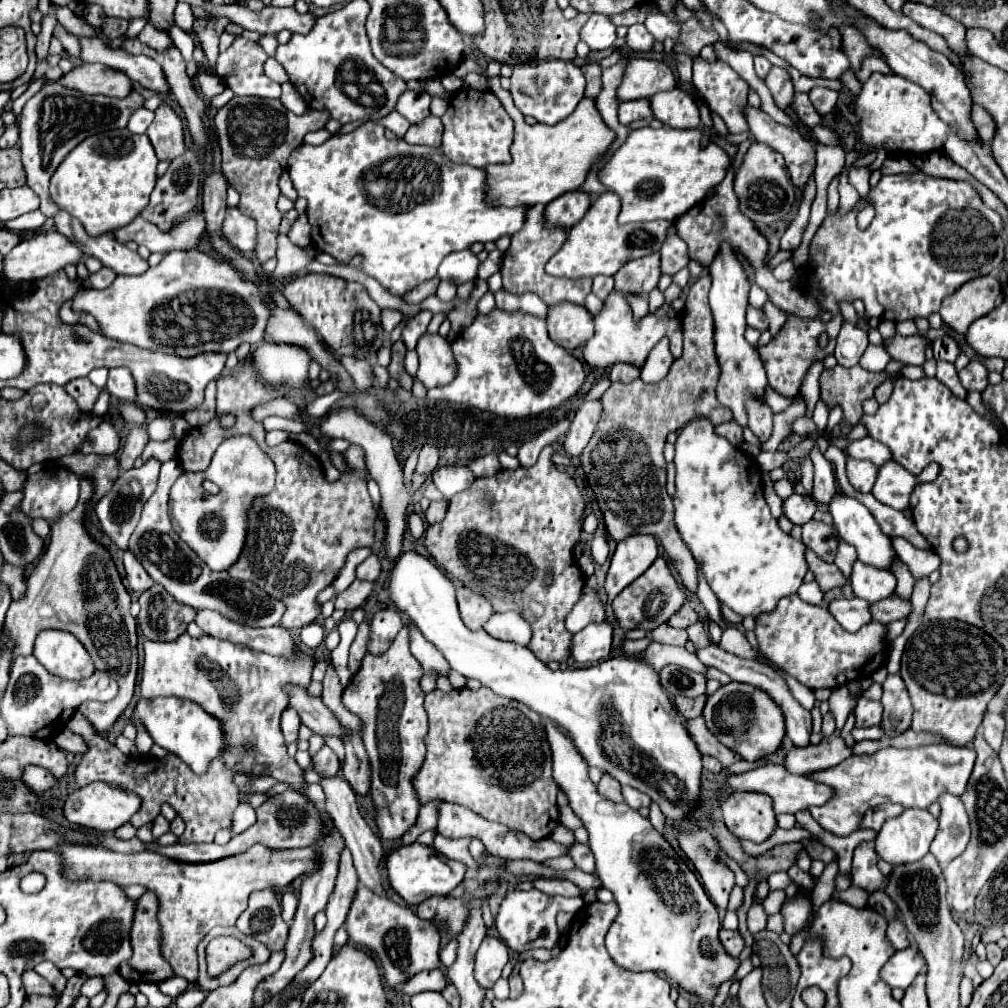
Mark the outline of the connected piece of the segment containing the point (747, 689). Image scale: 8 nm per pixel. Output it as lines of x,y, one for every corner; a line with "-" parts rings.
730,681
728,685
722,685
714,695
708,697
702,715
706,727
714,733
714,737
728,749
742,755
742,759
746,761
768,759
772,753
776,753
786,735
784,711
780,709
780,705
768,699
762,689
756,689
748,683

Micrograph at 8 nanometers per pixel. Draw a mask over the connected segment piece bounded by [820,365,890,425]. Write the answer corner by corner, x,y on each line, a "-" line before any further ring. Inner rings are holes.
836,365
820,375
820,399
826,401
828,407
842,405
844,419
856,425
862,417
862,401
872,397
876,385
888,377
888,373
872,373
860,365
850,369

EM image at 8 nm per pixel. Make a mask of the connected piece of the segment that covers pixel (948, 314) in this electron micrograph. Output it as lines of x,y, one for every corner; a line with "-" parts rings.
992,275
966,281
960,289
956,289
956,293
948,295
942,301
942,321
948,323
954,331
966,333
970,323
996,307
996,297
1000,295
1000,291
1000,281

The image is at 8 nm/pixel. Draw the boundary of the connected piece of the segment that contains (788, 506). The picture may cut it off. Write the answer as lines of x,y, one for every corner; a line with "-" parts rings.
794,493
784,501
784,515
794,523
794,525
804,525
808,523
814,513
818,511
818,505
812,497
808,495
798,495

